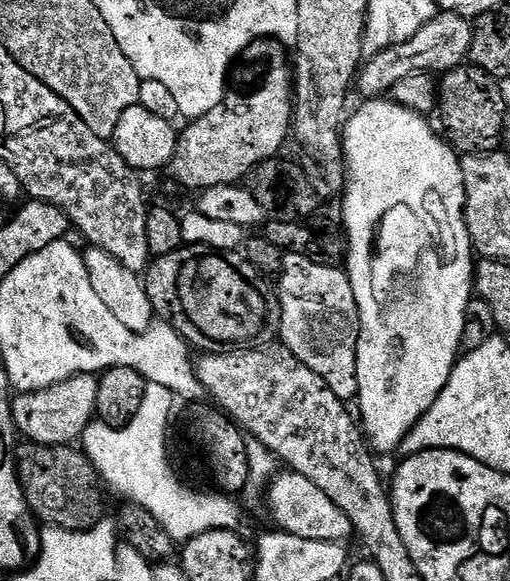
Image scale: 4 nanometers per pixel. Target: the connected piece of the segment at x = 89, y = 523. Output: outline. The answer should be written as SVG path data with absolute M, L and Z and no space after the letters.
M24 441L17 450L17 465L27 508L43 526L80 531L92 530L104 521L103 490L95 471L98 469L82 449Z

